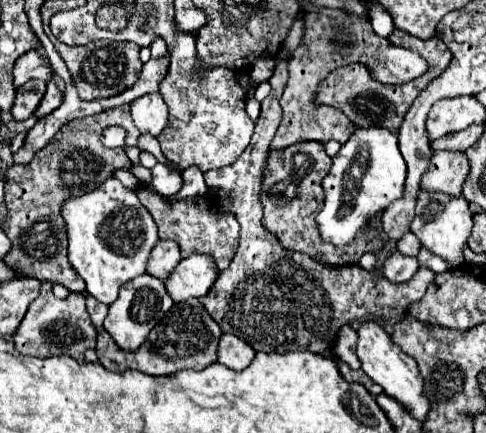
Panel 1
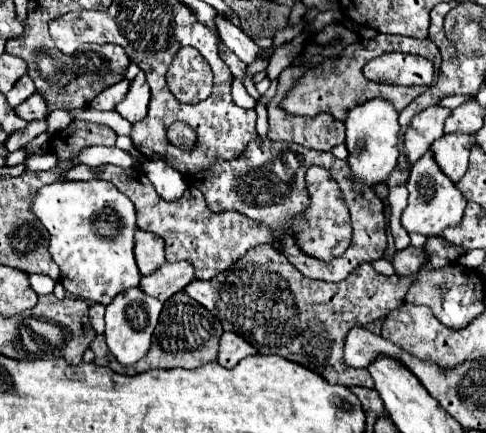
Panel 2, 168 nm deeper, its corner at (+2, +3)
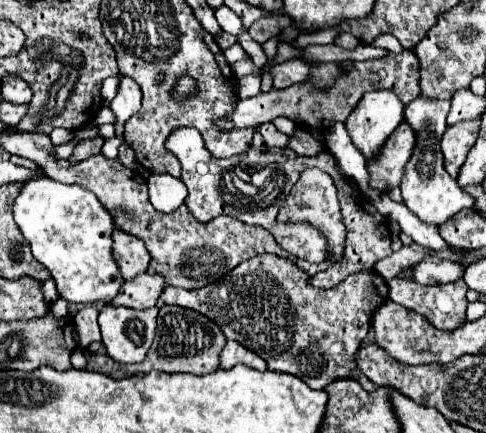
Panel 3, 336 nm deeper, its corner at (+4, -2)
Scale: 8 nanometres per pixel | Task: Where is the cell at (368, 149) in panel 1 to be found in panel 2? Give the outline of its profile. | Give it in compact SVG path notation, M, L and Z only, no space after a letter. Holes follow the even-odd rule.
M371 99L353 111L349 111L349 117L345 121L347 129L347 151L349 151L349 171L353 177L353 187L363 189L363 187L375 187L377 183L387 183L387 177L391 171L397 167L397 133L399 133L399 123L397 123L397 111L391 107L389 101L385 99Z

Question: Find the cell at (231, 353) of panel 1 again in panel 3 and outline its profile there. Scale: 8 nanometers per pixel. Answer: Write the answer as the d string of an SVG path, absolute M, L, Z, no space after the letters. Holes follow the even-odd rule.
M229 340L229 342L225 344L223 352L221 352L221 368L223 368L223 370L229 370L229 368L233 368L235 364L247 364L247 366L259 370L259 372L265 372L265 370L267 370L267 364L265 364L255 352L251 352L251 350L247 350L245 346Z

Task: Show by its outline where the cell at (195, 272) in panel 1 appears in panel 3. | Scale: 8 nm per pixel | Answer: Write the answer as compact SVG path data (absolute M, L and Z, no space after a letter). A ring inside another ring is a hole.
M139 274L133 280L127 280L119 290L119 296L111 300L109 306L127 306L135 310L145 310L157 304L161 290L165 288L163 276L159 274Z

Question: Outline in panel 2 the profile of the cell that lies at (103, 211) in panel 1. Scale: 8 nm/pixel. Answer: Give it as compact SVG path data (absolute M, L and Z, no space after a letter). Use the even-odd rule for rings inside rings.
M93 179L93 181L57 181L47 187L41 187L33 199L33 213L37 219L47 227L51 239L49 239L49 251L53 261L61 267L61 285L73 293L75 297L87 301L87 303L101 303L107 305L113 301L113 297L129 287L139 285L141 273L133 259L133 233L137 227L137 209L133 207L133 201L117 191L109 181Z

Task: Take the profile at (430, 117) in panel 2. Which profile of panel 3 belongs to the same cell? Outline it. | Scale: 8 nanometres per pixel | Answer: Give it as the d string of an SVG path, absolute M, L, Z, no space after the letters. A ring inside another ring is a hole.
M401 122L399 128L395 128L393 136L389 136L387 144L383 144L379 160L375 160L375 164L367 164L367 170L371 172L369 184L381 192L399 186L403 176L403 166L411 158L413 146L415 146L413 128L407 122Z

